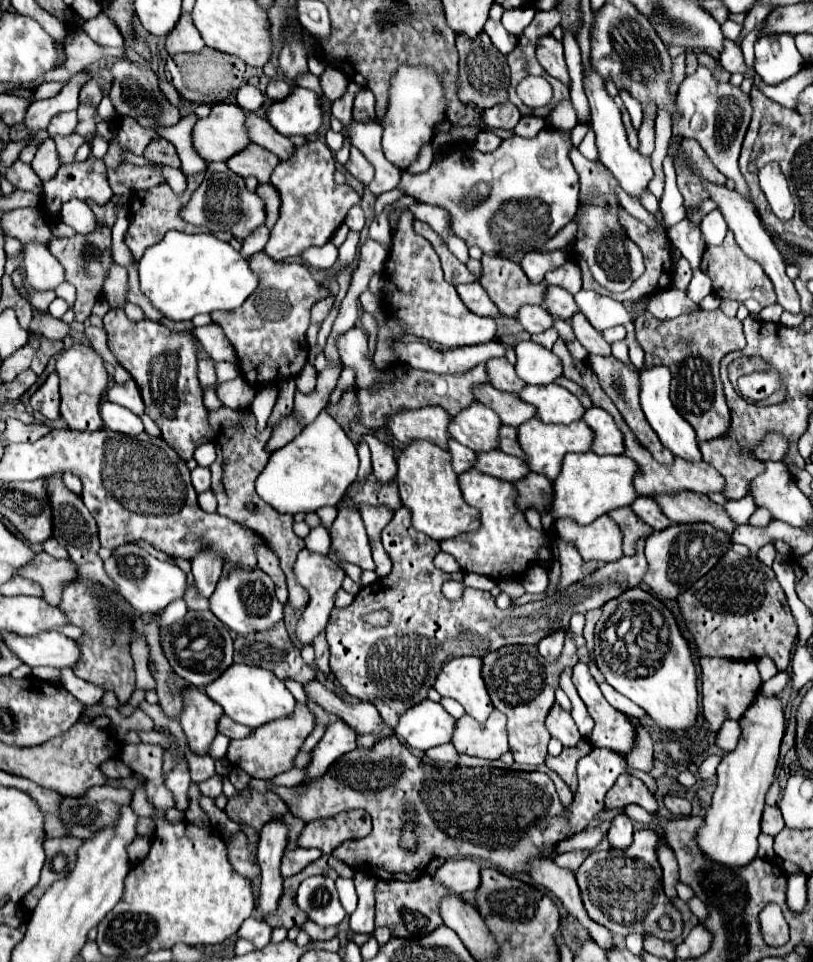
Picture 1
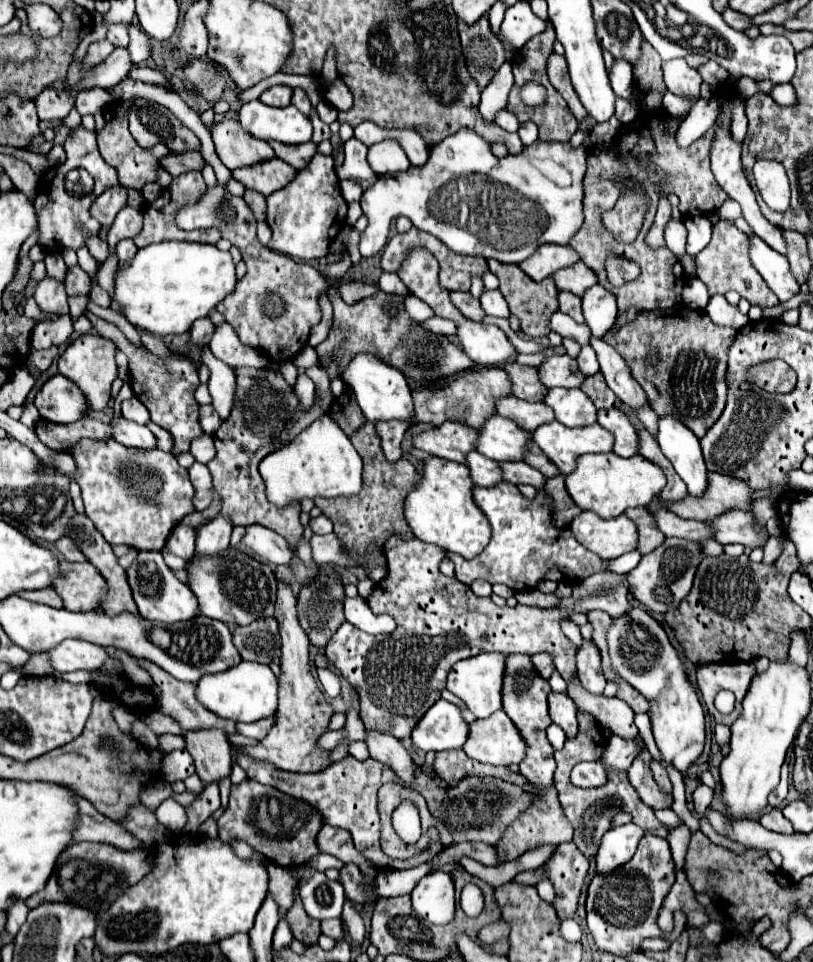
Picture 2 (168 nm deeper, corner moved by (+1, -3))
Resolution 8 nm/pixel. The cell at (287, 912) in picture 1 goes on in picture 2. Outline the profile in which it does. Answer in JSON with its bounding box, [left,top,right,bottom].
[287,895,321,945]

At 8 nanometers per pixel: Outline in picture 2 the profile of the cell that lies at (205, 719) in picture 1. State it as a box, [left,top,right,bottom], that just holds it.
[185,731,233,785]

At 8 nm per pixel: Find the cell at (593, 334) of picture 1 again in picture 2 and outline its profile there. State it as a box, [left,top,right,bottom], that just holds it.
[591,337,647,411]

